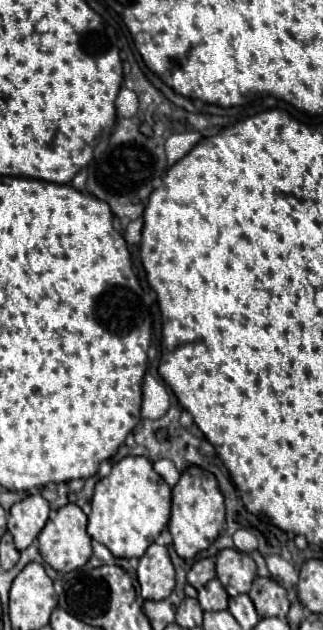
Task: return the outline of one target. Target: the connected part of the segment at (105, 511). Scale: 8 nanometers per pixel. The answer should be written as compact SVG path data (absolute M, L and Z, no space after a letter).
M125 457L117 461L111 475L97 481L91 499L91 515L87 533L105 545L115 557L141 557L155 537L167 527L171 515L171 487L155 473L147 457Z

